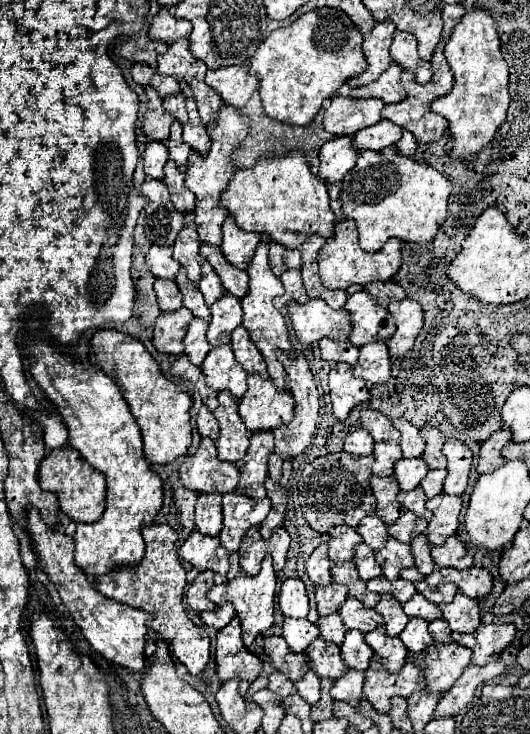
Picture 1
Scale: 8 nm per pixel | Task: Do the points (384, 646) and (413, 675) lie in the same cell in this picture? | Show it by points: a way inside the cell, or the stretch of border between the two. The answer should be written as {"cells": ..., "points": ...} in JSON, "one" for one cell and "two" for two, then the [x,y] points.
{"cells":"two","points":[[375,655],[380,659],[384,668],[393,673],[399,672],[409,659]]}

